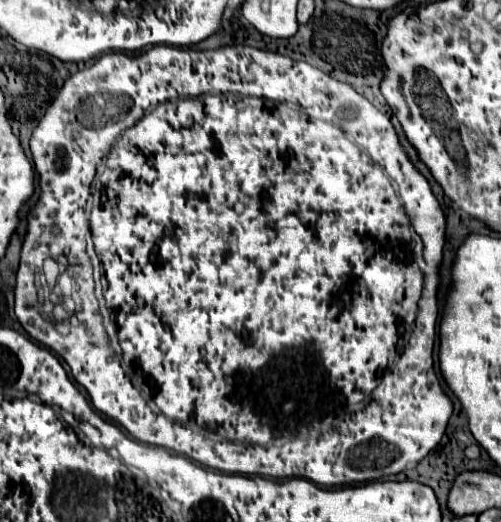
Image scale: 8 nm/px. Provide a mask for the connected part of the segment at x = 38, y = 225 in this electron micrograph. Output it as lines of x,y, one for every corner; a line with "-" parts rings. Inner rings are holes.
160,45
160,47
152,47
152,48
150,48
150,49
149,49
149,50
147,50
147,51
146,51
146,53
142,53
142,55
132,55
132,57
130,57
130,55
126,55
126,53
117,53
117,52
114,52
114,51
109,51
109,52
107,52
107,53
106,53
106,55
102,55
102,57
100,57
100,59
98,59
98,61
96,61
96,63
94,63
94,65
92,65
92,67
90,67
90,69
84,69
84,71
78,71
78,73
76,73
76,75
72,75
72,77
70,77
70,79
66,79
66,83
64,83
64,87
62,87
62,89
60,89
60,93
58,93
58,97
56,97
56,99
54,99
54,101
52,101
52,105
50,105
50,107
48,107
48,111
46,111
46,115
44,115
44,117
42,117
42,119
40,119
40,123
38,123
38,127
36,127
36,129
34,129
34,133
32,133
32,139
30,139
30,149
32,149
32,157
34,157
34,165
36,165
36,171
38,171
38,175
40,175
40,189
42,189
42,193
40,193
40,203
38,203
38,205
36,205
36,207
34,207
34,209
32,209
32,211
30,211
30,215
28,215
28,235
26,235
26,239
24,239
24,247
22,247
22,259
20,259
20,269
18,269
18,275
16,275
16,317
18,317
18,321
20,321
20,323
22,323
22,327
24,327
24,329
26,329
26,333
28,333
28,335
30,335
30,337
34,337
34,339
36,339
36,341
38,341
38,343
42,343
42,345
44,345
44,347
48,347
48,349
52,349
52,351
54,351
54,353
56,353
56,355
60,355
60,357
62,357
62,359
64,359
64,361
66,361
66,363
68,363
68,365
70,365
70,371
72,371
72,377
74,377
74,379
76,379
76,381
78,381
78,383
80,383
80,385
82,385
82,387
84,387
84,389
86,389
86,391
88,391
88,395
90,395
90,401
92,401
92,405
94,405
94,407
96,407
96,409
98,409
98,411
100,411
100,413
104,413
104,415
106,415
106,417
108,417
108,419
112,419
112,421
116,421
116,423
118,423
118,425
122,425
122,427
124,427
124,429
126,429
126,431
128,431
128,433
130,433
130,435
132,435
132,437
134,437
134,439
138,439
138,441
142,441
142,443
148,443
148,445
158,445
158,447
164,447
164,449
170,449
170,451
176,451
176,453
178,453
178,455
184,455
184,457
190,457
190,459
192,459
192,461
198,461
198,463
202,463
202,465
206,465
206,467
210,467
210,469
218,469
218,471
222,471
222,473
240,473
240,475
266,475
266,477
274,477
274,479
290,479
290,477
304,477
304,479
310,479
310,481
312,481
312,483
316,483
316,485
324,485
324,487
334,487
334,485
356,485
356,483
364,483
364,481
374,481
374,479
378,479
378,477
380,477
380,479
382,479
382,477
388,477
388,475
396,475
396,473
400,473
400,471
404,471
404,469
406,469
406,467
408,467
408,463
418,463
418,461
420,461
420,459
424,459
424,457
426,457
426,455
428,455
428,453
430,453
430,451
432,451
432,449
434,449
434,447
436,447
436,445
438,445
438,443
440,443
440,439
442,439
442,435
444,435
444,431
446,431
446,423
448,423
448,419
450,419
450,415
452,415
452,401
450,401
450,399
448,399
448,395
444,395
444,391
442,391
442,387
440,387
440,381
438,381
438,377
436,377
436,373
434,373
434,367
432,367
432,355
424,355
424,353
426,353
426,347
428,347
428,353
432,353
432,347
434,347
434,341
435,341
435,340
436,340
436,338
435,338
435,337
436,337
436,326
437,326
437,319
436,319
436,316
437,316
437,313
438,313
438,311
437,311
437,307
438,307
438,304
436,304
436,294
437,294
437,291
438,291
438,287
439,287
439,285
440,285
440,277
439,277
439,273
438,273
438,271
439,271
439,267
440,267
440,264
441,264
441,262
442,262
442,256
443,256
443,247
444,247
444,227
446,227
446,221
444,221
444,213
442,213
442,209
440,209
440,205
438,205
438,201
436,201
436,197
434,197
434,193
432,193
432,187
430,187
430,183
428,183
428,179
426,179
426,177
424,177
424,175
422,175
422,173
420,173
420,171
418,171
418,169
416,169
416,165
414,165
414,163
412,163
412,159
410,159
410,157
408,157
408,151
406,151
406,149
404,149
404,147
402,147
402,145
400,145
400,139
398,139
398,133
396,133
396,129
394,129
394,127
392,127
392,123
390,123
390,119
388,119
388,117
386,117
386,115
384,115
384,113
382,113
382,111
378,111
378,109
376,109
376,107
374,107
374,105
372,105
372,103
370,103
370,101
368,101
368,99
364,99
364,97
362,97
362,95
358,95
358,93
356,93
356,91
354,91
354,89
352,89
352,87
350,87
350,85
346,85
346,83
340,83
340,81
336,81
336,79
332,79
332,77
328,77
328,75
326,75
326,73
324,73
324,71
318,71
318,69
316,69
316,67
312,67
312,65
308,65
308,63
304,63
304,61
292,61
292,59
290,59
290,57
287,57
287,56
284,56
284,55
281,55
281,54
279,54
279,53
277,53
277,52
272,52
272,51
260,51
260,49
254,49
254,47
246,47
246,45
236,45
236,47
222,47
222,49
212,49
212,51
194,51
194,49
178,49
178,47
170,47
170,45
-
92,185
94,185
94,189
92,189
92,197
94,197
94,203
92,203
92,205
90,205
90,207
92,207
92,209
90,209
90,215
88,215
88,217
86,217
86,211
84,211
84,209
86,209
86,203
88,203
88,199
90,199
90,187
92,187
-
90,229
92,229
92,241
94,241
94,245
96,245
96,253
98,253
98,257
100,257
100,261
102,261
102,265
104,265
104,277
102,277
102,285
104,285
104,296
103,296
103,293
102,293
102,289
101,289
101,286
96,286
96,285
97,285
97,284
96,284
96,279
95,279
95,278
94,278
94,277
93,277
93,272
92,272
92,274
91,274
91,276
80,276
80,271
79,271
79,270
77,270
77,271
76,271
76,275
75,275
75,277
74,277
74,279
75,279
75,281
76,281
76,284
77,284
77,286
78,286
78,291
77,291
77,292
78,292
78,293
75,293
75,295
74,295
74,296
73,296
73,298
74,298
74,301
75,301
75,303
76,303
76,309
75,309
75,314
77,314
77,317
78,317
78,318
79,318
79,320
80,320
80,321
81,321
81,323
82,323
82,324
85,324
85,325
86,325
86,324
87,324
87,323
86,323
86,313
87,313
87,310
88,310
88,309
90,309
90,310
91,310
91,285
94,285
94,286
93,286
93,287
94,287
94,292
95,292
95,294
96,294
96,296
97,296
97,299
98,299
98,302
99,302
99,310
100,310
100,313
101,313
101,316
102,316
102,318
103,318
103,322
102,322
102,324
103,324
103,328
104,328
104,332
102,332
102,331
100,331
100,332
98,332
98,331
96,331
96,333
94,333
94,321
93,321
93,322
92,322
92,321
90,321
90,323
89,323
89,331
88,331
88,329
86,329
86,327
74,327
74,329
72,329
72,333
70,333
70,335
60,335
60,333
56,333
56,331
54,331
54,325
52,325
52,323
50,323
50,319
48,319
48,317
50,317
50,305
48,305
48,295
50,295
50,287
48,287
48,283
46,283
46,279
44,279
44,275
42,275
42,261
44,261
44,259
46,259
46,258
48,258
48,257
53,257
53,258
54,258
54,257
57,257
57,256
59,256
59,255
61,255
61,254
65,254
65,255
67,255
67,256
69,256
69,255
70,255
70,254
71,254
71,255
72,255
72,256
73,256
73,258
75,258
75,260
76,260
76,261
77,261
77,263
75,263
75,264
78,264
78,259
79,259
79,264
80,264
80,259
81,259
81,257
85,257
85,258
87,258
87,259
88,259
88,260
89,260
89,256
88,256
88,254
87,254
87,252
86,252
86,245
87,245
87,239
88,239
88,235
89,235
89,233
90,233
-
414,237
418,237
418,239
420,239
420,241
422,241
422,245
420,245
420,247
422,247
422,249
420,249
420,253
418,253
418,251
416,251
416,245
414,245
-
116,327
118,327
118,337
120,337
120,347
122,347
122,353
124,353
124,355
122,355
122,359
124,359
124,363
126,363
126,365
128,365
128,367
130,367
130,369
132,369
132,371
136,371
136,373
128,373
128,369
126,369
126,367
122,367
122,365
124,365
124,363
122,363
122,359
120,359
120,357
118,357
118,355
116,355
116,353
114,353
114,349
112,349
112,345
110,345
110,341
109,341
109,337
108,337
108,336
115,336
115,337
116,337
116,338
117,338
117,340
118,340
118,337
117,337
117,330
116,330

